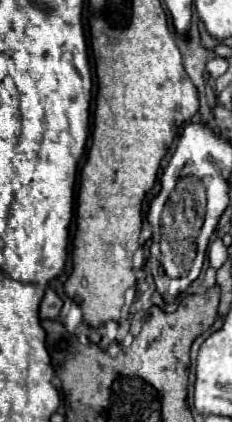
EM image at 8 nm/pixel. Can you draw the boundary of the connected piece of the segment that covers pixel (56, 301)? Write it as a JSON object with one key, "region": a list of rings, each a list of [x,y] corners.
{"region":[[[46,289],[46,295],[40,303],[40,319],[56,319],[62,309],[62,299],[54,293],[54,289]]]}

